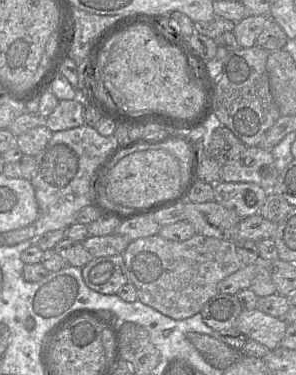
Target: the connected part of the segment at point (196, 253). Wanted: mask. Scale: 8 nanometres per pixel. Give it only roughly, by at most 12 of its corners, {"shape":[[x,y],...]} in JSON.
{"shape":[[138,238],[122,256],[138,300],[199,313],[243,266],[235,241]]}

